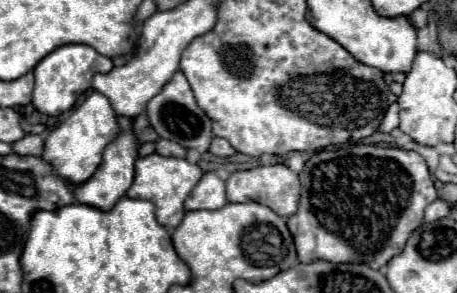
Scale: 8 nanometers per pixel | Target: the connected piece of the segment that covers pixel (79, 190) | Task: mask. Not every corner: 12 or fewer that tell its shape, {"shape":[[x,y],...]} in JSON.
{"shape":[[121,132],[97,172],[69,184],[79,204],[111,210],[133,184],[137,144]]}

